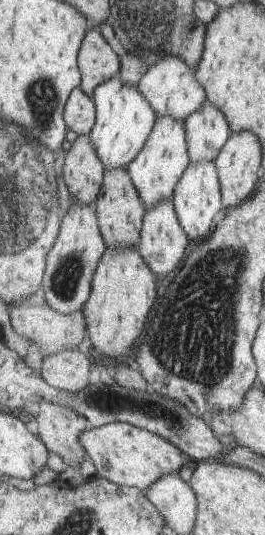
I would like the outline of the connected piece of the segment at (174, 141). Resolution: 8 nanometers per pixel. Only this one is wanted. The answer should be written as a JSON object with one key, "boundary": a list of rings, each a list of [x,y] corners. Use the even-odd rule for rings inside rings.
{"boundary":[[[157,116],[156,126],[149,135],[144,150],[128,166],[132,181],[144,200],[147,211],[151,207],[156,207],[161,201],[173,198],[177,183],[191,163],[186,122],[174,116]]]}

